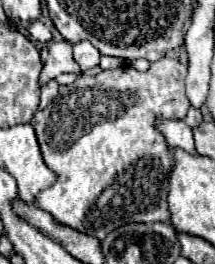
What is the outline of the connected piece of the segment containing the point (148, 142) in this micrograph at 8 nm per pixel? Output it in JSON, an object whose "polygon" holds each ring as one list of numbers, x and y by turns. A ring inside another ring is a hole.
{"polygon":[[163,57,149,65,147,71,137,71,129,65,119,69,101,71,97,77,83,77,73,85,59,87,57,99,53,99,43,111,35,113,35,133,41,145,45,163,57,173,59,181,37,197,37,207,49,211,59,223,73,227,81,233,93,235,99,241,113,229,125,223,169,223,169,171,173,169,173,153,165,143,155,121,161,119,185,119,191,103,185,95,187,65,175,57],[115,183,115,195,111,199,99,199,107,187]]}

